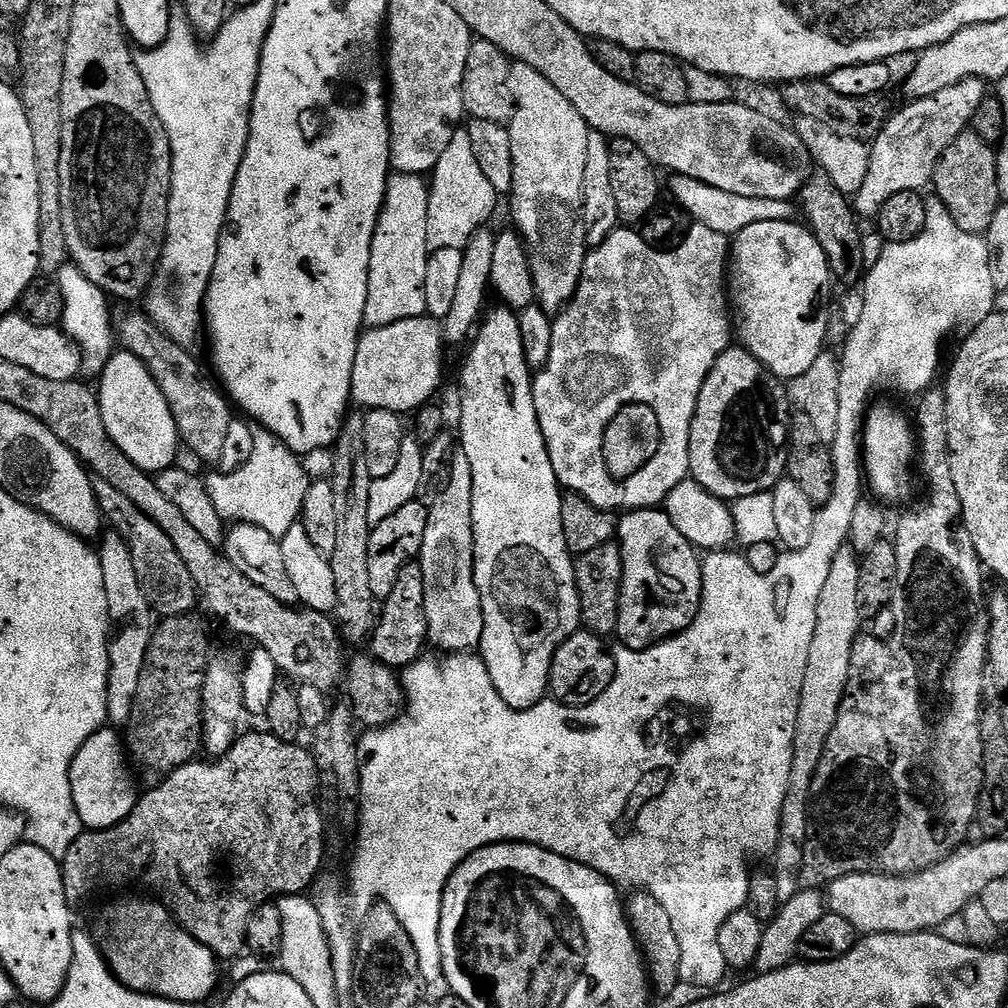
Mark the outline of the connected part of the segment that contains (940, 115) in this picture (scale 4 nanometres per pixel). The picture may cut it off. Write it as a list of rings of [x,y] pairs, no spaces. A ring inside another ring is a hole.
[[[970,78],[954,86],[946,86],[946,90],[938,90],[938,94],[930,94],[930,98],[913,99],[913,104],[906,105],[901,112],[893,111],[888,117],[888,125],[876,135],[875,140],[871,141],[866,182],[862,182],[862,190],[858,190],[854,197],[855,211],[861,217],[876,218],[894,194],[901,194],[902,191],[920,192],[927,184],[929,187],[936,175],[936,164],[945,150],[962,133],[969,131],[978,106],[982,106],[982,102],[989,95],[988,88],[989,85],[985,81]]]

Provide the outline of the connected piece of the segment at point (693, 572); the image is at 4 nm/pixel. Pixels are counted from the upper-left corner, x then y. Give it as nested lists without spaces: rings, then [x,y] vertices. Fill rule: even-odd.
[[[638,508],[634,512],[624,512],[618,520],[618,547],[624,563],[620,583],[620,617],[615,631],[615,635],[620,636],[619,643],[625,648],[641,652],[690,627],[700,609],[700,597],[704,595],[704,569],[697,549],[686,538],[682,538],[667,511]]]

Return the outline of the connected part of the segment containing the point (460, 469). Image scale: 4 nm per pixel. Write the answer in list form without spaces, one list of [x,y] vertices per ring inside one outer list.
[[[462,454],[452,460],[452,477],[443,492],[435,497],[428,510],[426,538],[422,538],[418,565],[420,576],[424,579],[424,609],[428,619],[428,640],[436,643],[447,654],[468,654],[479,649],[484,615],[482,614],[482,598],[480,587],[474,578],[476,555],[474,554],[474,534],[472,533],[472,471],[470,462]]]

